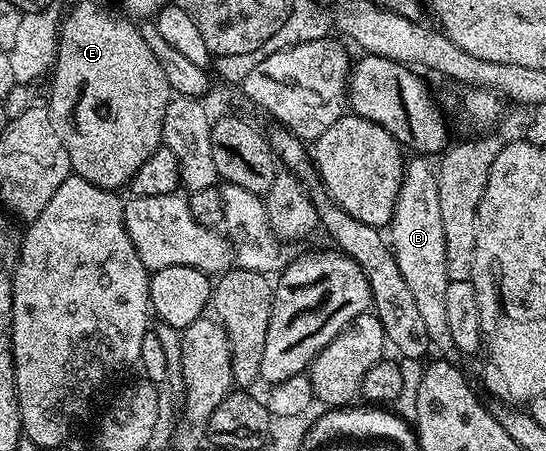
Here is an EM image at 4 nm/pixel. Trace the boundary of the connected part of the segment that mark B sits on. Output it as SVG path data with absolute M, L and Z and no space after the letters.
M414 157L411 163L409 160L403 166L400 193L396 197L394 215L388 228L388 246L396 257L400 277L404 277L412 298L416 300L420 317L428 328L433 350L438 351L437 354L442 357L453 356L456 348L449 333L445 309L445 294L451 278L446 268L446 242L444 225L440 221L438 177L429 158Z

